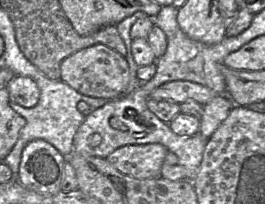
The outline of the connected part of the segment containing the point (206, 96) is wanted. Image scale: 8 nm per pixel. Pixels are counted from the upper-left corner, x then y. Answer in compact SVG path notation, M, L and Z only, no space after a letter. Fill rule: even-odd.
M175 80L155 88L150 93L150 99L174 101L178 104L187 100L193 100L205 105L218 95L219 93L216 91L201 84L185 80Z

